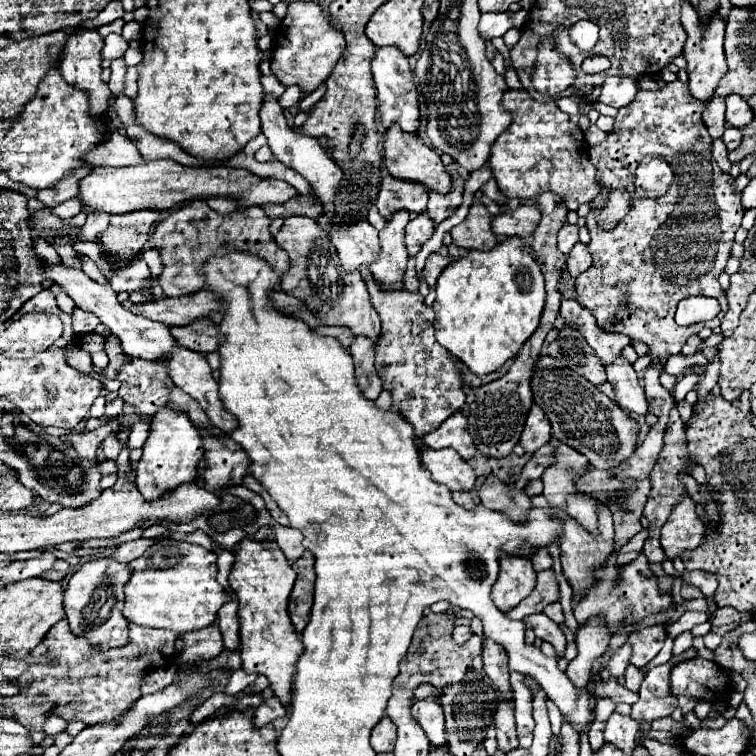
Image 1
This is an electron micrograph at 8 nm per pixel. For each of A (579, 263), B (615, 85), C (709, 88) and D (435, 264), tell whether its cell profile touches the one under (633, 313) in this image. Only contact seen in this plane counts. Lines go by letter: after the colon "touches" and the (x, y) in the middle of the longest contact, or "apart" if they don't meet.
A: touches (590, 265)
B: touches (632, 101)
C: touches (692, 95)
D: apart

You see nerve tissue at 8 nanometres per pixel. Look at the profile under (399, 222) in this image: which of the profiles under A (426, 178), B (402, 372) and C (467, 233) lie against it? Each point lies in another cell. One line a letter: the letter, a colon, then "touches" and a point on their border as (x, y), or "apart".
A: apart
B: touches (381, 285)
C: apart

